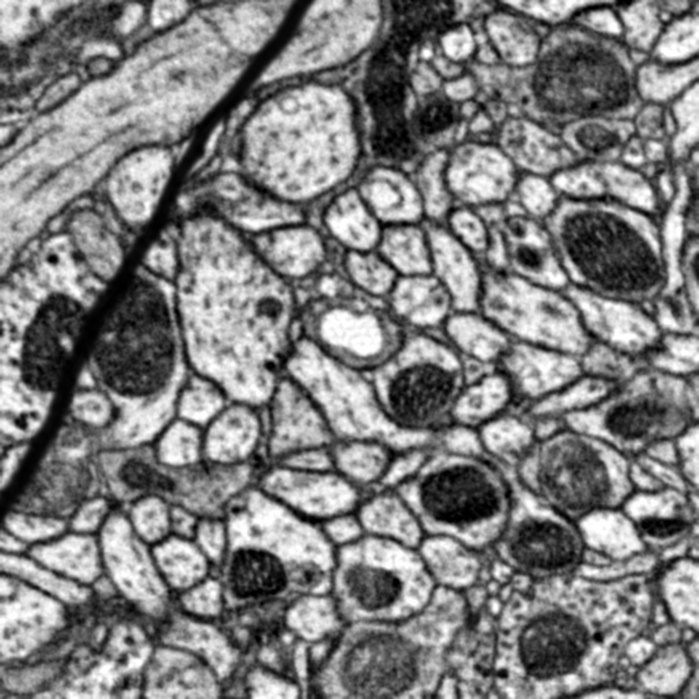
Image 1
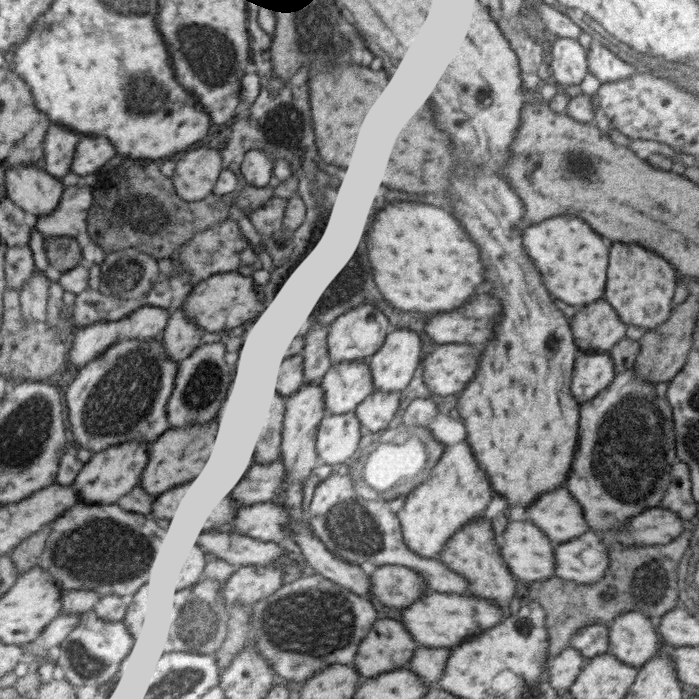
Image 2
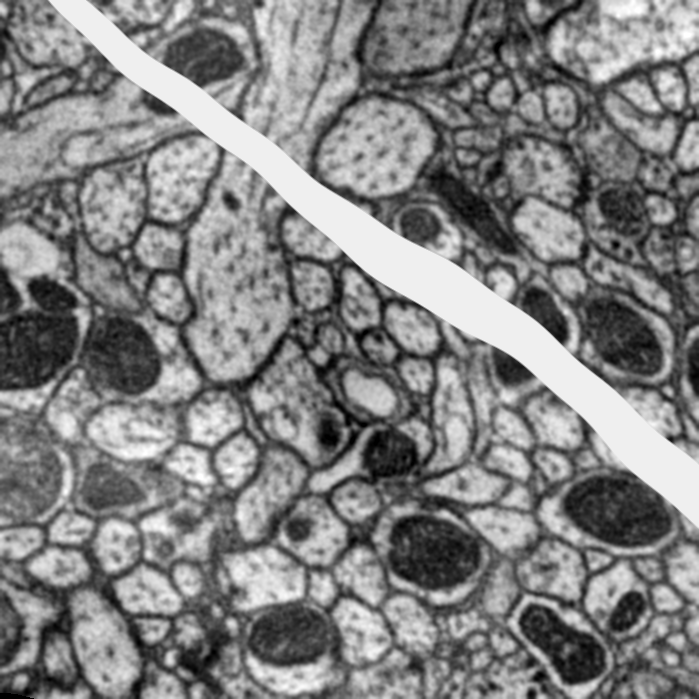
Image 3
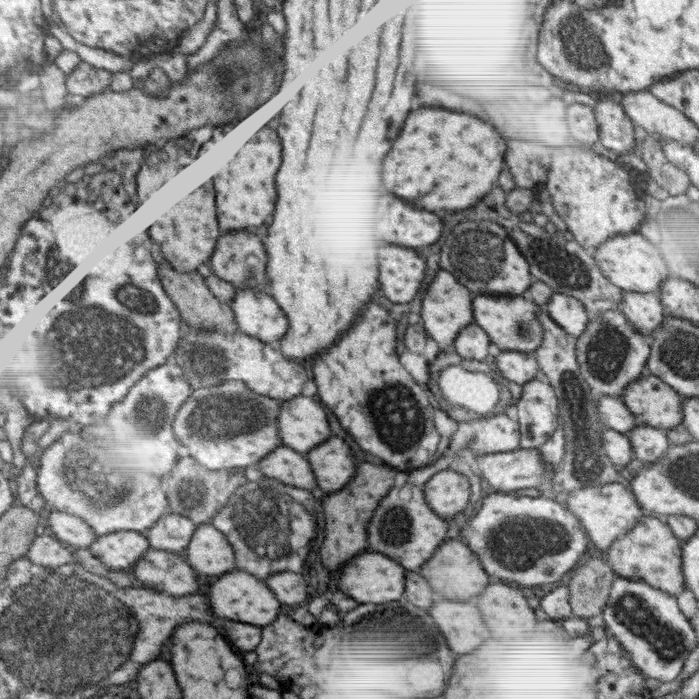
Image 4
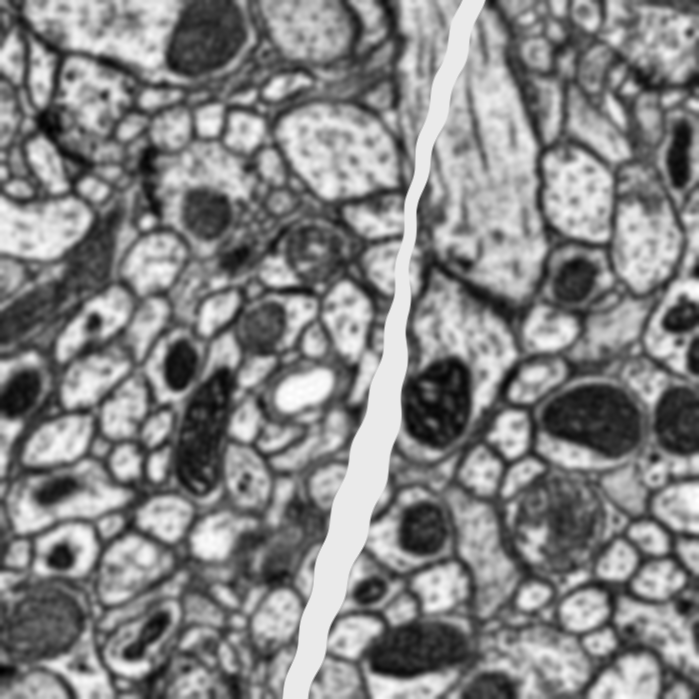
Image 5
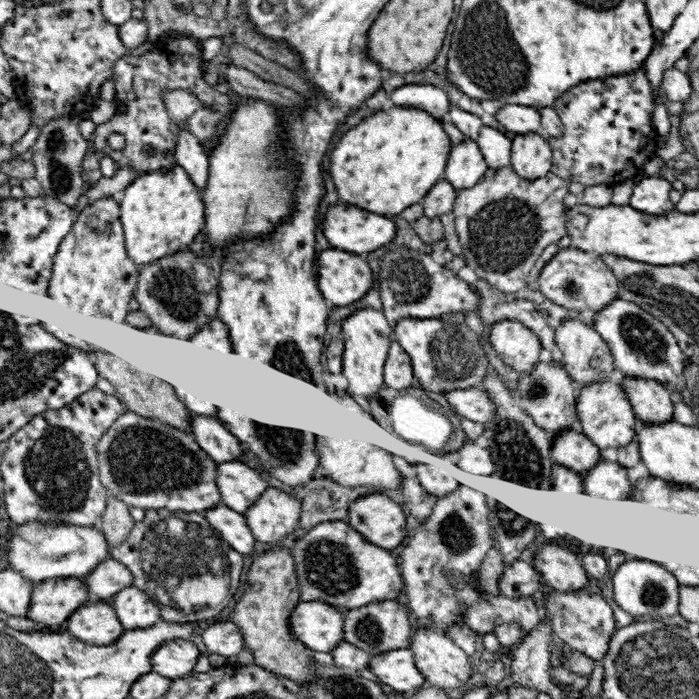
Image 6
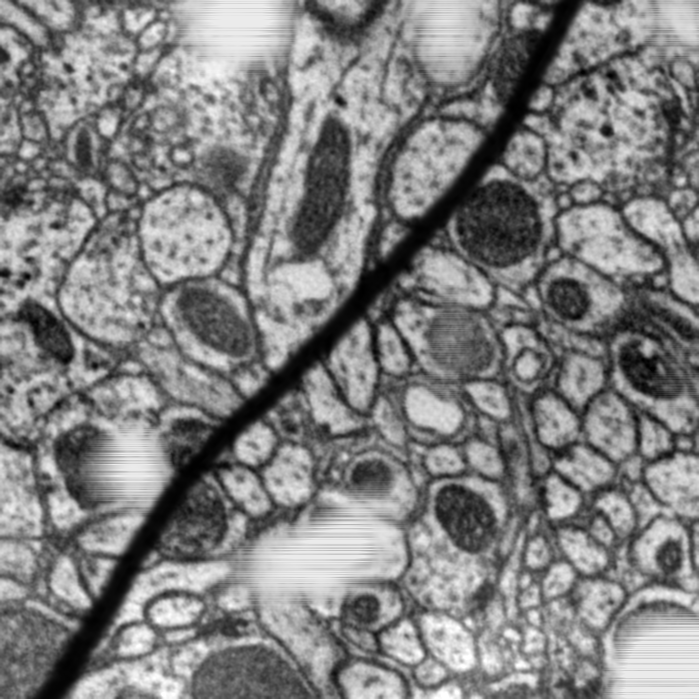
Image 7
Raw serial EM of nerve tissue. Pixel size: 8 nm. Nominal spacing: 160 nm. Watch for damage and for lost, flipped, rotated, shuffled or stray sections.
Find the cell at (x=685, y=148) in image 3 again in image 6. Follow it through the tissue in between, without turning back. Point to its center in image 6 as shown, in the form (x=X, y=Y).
(x=651, y=195)

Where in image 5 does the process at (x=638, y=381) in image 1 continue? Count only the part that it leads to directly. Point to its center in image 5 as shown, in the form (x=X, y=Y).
(x=36, y=501)

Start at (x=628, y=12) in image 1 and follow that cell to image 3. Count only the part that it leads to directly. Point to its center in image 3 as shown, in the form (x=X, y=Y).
(x=696, y=71)

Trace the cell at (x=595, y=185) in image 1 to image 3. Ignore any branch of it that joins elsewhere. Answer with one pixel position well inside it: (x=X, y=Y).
(x=600, y=268)

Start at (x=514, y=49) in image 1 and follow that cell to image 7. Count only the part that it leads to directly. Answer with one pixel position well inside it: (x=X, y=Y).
(x=523, y=153)

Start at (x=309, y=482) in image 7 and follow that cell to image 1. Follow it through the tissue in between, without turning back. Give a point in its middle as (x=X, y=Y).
(x=229, y=439)

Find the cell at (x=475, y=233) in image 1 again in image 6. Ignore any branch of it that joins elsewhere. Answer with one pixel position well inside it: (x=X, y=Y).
(x=520, y=348)

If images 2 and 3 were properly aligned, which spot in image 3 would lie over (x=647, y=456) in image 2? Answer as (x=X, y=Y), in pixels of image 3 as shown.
(x=101, y=359)

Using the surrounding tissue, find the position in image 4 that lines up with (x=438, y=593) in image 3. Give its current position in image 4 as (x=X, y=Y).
(x=520, y=577)

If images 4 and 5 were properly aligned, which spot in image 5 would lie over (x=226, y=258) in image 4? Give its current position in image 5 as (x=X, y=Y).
(x=602, y=259)

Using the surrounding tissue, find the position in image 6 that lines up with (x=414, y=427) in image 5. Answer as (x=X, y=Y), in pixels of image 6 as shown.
(x=316, y=466)

